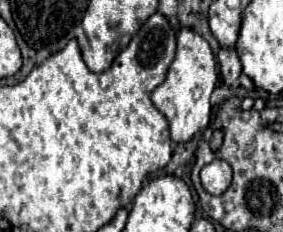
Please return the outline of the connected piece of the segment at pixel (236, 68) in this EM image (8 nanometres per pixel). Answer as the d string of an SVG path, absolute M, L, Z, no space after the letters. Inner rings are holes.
M220 49L218 51L218 61L220 61L220 73L226 85L232 85L240 73L242 73L242 65L238 61L238 55L234 49Z

